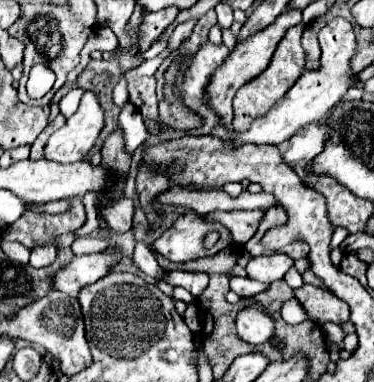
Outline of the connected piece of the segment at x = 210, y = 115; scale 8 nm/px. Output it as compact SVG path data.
M206 40L198 48L198 52L192 56L190 66L186 68L184 82L178 86L178 94L180 94L180 100L184 102L184 106L194 110L198 116L202 116L202 125L186 131L163 127L160 134L157 135L160 141L179 138L182 133L205 135L210 133L214 126L218 126L218 116L206 106L204 88L208 84L208 76L212 76L212 72L222 64L222 60L228 54L230 54L230 50L224 44L212 44L210 40Z

